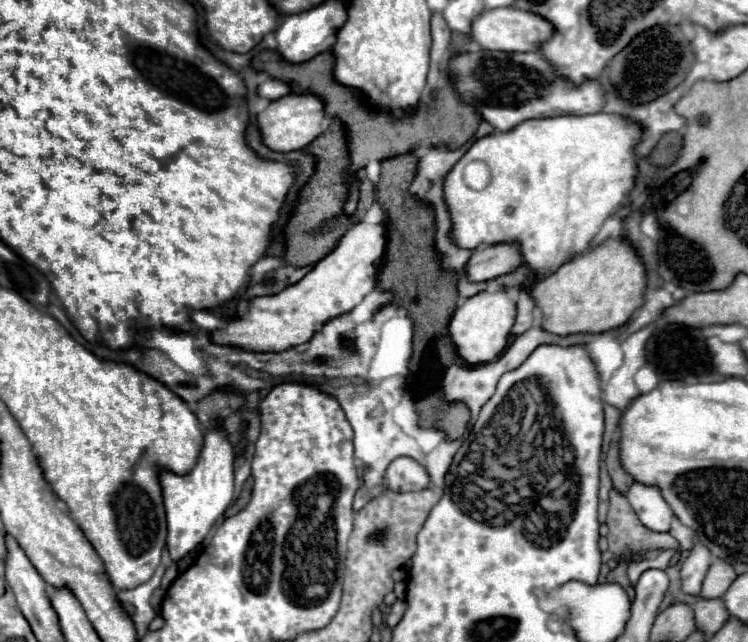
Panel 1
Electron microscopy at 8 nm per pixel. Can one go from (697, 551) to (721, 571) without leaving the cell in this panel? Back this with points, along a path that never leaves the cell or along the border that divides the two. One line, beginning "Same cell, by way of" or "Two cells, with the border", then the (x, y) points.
Two cells, with the border (696, 598), (698, 597), (700, 590), (702, 589), (702, 584), (704, 578), (706, 577), (706, 574), (708, 573), (708, 570), (710, 569), (711, 562)

